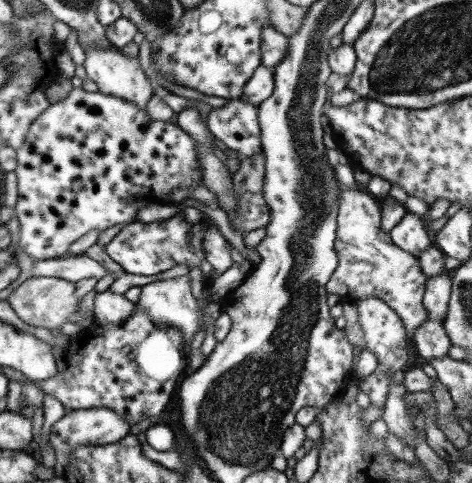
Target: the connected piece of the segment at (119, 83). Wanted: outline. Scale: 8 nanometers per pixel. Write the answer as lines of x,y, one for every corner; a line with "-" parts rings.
88,46
84,49
86,53
86,60
84,67
87,77
98,85
99,91
102,94
110,94
116,98
133,102
140,110
146,109
146,104
150,102
153,95
153,83
144,73
140,66
139,56
124,56
121,50
102,49
102,46

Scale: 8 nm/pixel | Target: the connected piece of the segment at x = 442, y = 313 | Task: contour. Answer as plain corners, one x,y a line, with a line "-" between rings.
444,272
442,275
427,278
423,305
430,317
434,319
444,320
447,316
452,292
452,277
452,272

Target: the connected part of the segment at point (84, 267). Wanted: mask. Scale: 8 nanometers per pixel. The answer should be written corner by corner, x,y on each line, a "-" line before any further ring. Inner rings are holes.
67,255
52,260
36,261
30,278
56,277
76,284
84,278
96,278
100,281
106,275
108,275
106,268
92,258
85,255
73,257

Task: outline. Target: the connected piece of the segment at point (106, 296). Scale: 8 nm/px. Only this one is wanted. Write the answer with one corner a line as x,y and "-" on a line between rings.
108,290
96,293
94,297
95,322
100,325
124,325
134,313
135,303
123,295
114,294

